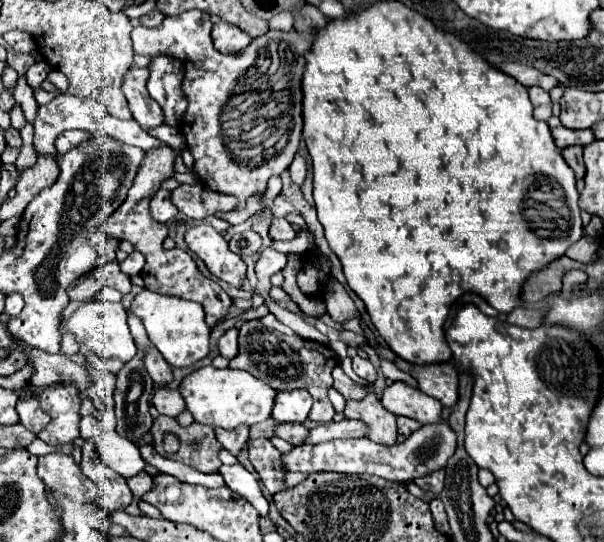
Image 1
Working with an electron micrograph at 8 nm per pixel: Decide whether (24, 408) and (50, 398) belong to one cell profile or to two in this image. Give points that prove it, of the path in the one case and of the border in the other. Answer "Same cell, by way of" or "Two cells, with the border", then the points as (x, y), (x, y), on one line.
Two cells, with the border (37, 435), (50, 423), (51, 420), (51, 416), (47, 413), (47, 411), (45, 411), (40, 406), (39, 396)

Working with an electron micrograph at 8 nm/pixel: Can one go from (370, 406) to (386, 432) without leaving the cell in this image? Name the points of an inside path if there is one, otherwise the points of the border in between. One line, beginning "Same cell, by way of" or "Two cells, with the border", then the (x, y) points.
Same cell, by way of (381, 433)

